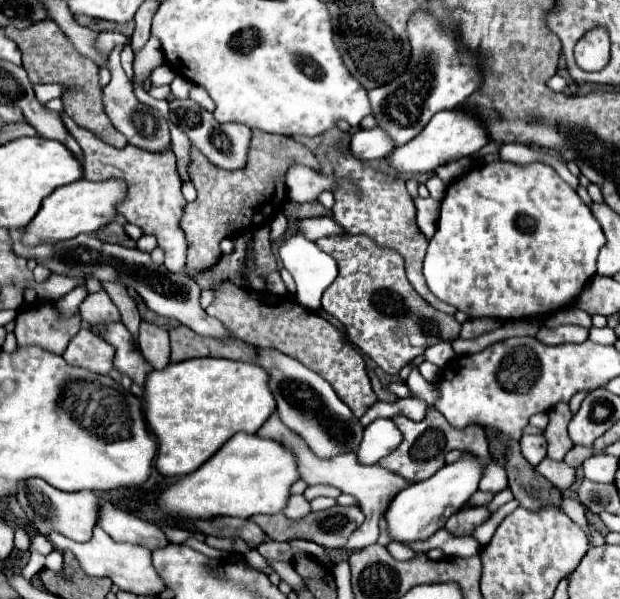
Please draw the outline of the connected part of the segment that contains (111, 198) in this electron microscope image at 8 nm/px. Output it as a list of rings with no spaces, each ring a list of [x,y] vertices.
[[[79,179],[79,183],[69,183],[67,187],[59,187],[59,191],[53,191],[37,211],[35,219],[25,227],[23,243],[35,245],[35,243],[57,243],[63,239],[73,239],[79,233],[95,233],[103,225],[111,223],[115,219],[115,205],[123,201],[125,197],[125,183],[119,179],[109,181],[87,181]]]

